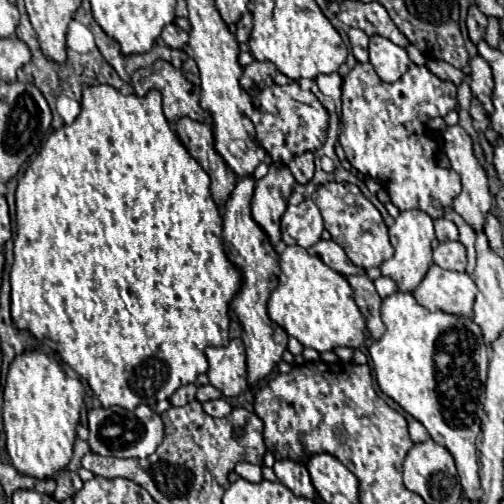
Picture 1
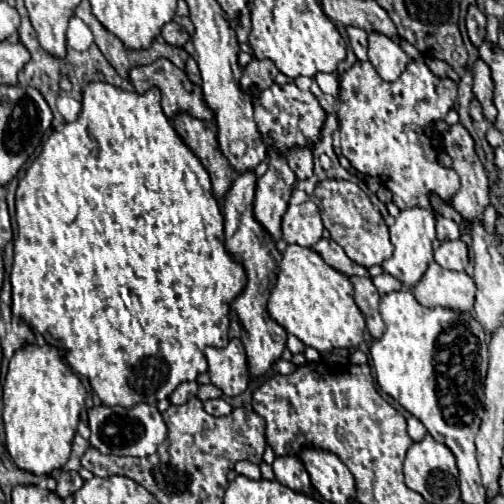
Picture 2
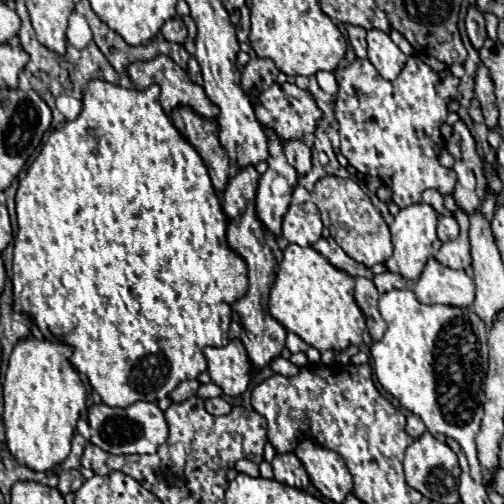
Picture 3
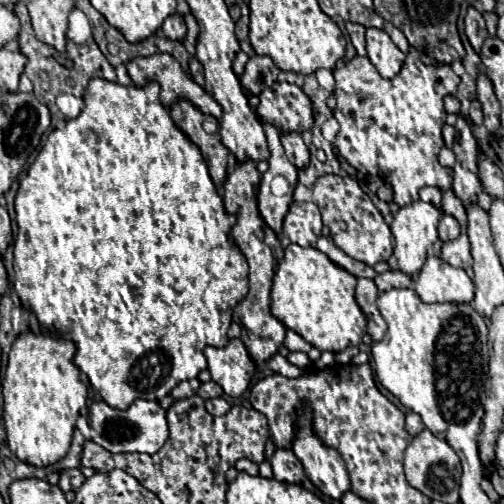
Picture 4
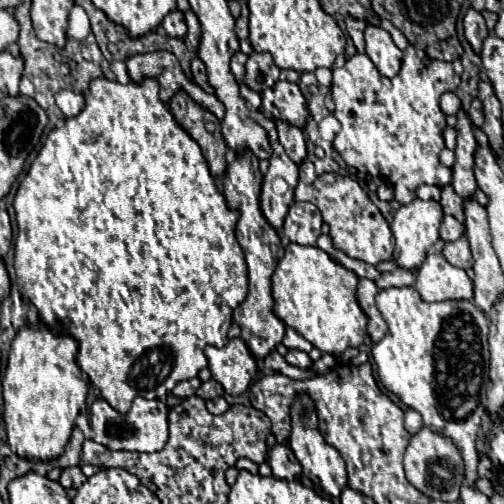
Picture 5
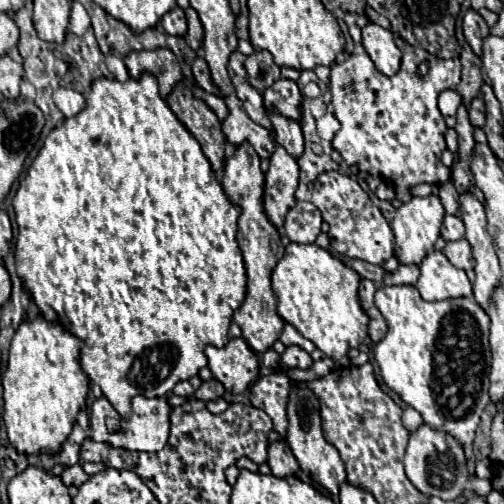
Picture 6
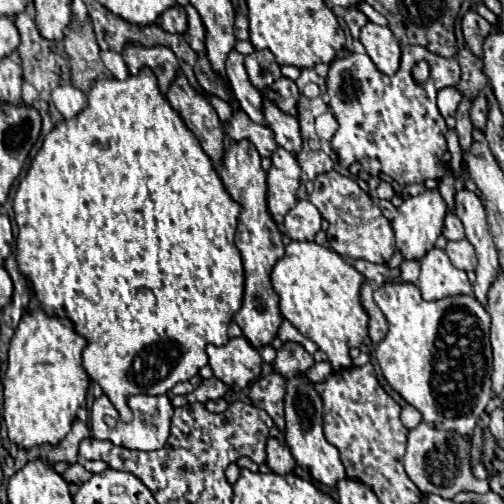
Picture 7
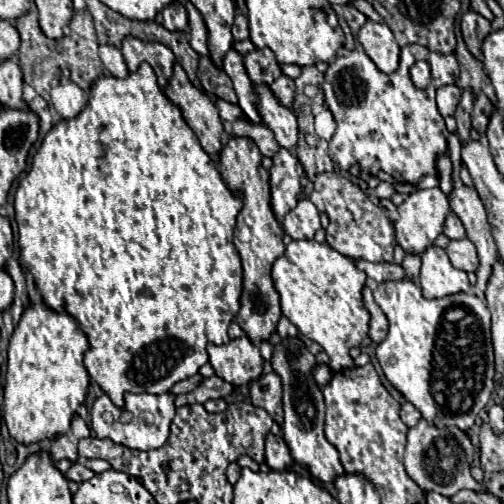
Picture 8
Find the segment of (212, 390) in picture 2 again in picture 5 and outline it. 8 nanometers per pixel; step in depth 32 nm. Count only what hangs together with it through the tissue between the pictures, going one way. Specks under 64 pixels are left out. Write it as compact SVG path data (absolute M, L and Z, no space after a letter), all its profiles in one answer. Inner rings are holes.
M208 380L208 382L202 382L202 386L196 390L196 394L202 398L202 400L210 400L210 398L218 398L224 394L222 386L216 382L216 380Z

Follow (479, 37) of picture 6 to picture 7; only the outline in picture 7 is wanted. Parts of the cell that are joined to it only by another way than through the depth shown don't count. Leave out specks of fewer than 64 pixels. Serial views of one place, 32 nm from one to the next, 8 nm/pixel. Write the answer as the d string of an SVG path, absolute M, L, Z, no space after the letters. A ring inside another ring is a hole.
M468 10L464 14L464 18L462 18L464 40L478 58L482 58L482 42L490 34L490 30L492 30L492 26L476 10Z

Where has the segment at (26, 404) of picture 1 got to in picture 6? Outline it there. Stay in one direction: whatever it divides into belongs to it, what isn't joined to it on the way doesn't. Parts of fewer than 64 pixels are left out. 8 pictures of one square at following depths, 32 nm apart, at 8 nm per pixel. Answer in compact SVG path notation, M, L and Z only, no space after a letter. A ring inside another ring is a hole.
M42 316L36 320L26 320L14 334L12 346L10 346L10 358L8 368L2 378L4 388L4 422L8 430L8 440L20 454L58 454L62 444L72 432L72 426L76 422L76 414L86 402L88 394L88 378L80 368L78 354L80 354L82 342L72 336L68 330L64 330L58 324L48 324Z

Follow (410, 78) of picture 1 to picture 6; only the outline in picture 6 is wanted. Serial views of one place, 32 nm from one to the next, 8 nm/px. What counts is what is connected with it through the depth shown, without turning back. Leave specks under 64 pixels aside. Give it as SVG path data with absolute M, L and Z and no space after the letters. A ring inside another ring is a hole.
M406 45L404 56L402 56L402 66L396 76L388 78L376 70L372 64L370 56L366 52L362 54L352 54L344 58L344 62L334 64L330 68L330 94L332 94L332 104L334 104L334 116L340 122L340 130L332 140L334 150L340 152L342 160L348 166L358 166L360 171L371 176L382 176L388 178L394 184L396 198L400 202L410 202L412 200L412 188L416 184L444 184L450 180L452 172L440 162L438 152L442 154L446 150L444 142L444 130L446 122L444 116L438 108L438 96L444 90L456 90L460 84L460 70L452 60L436 60L434 56L428 56L422 48ZM428 60L428 72L424 76L418 74L420 62Z

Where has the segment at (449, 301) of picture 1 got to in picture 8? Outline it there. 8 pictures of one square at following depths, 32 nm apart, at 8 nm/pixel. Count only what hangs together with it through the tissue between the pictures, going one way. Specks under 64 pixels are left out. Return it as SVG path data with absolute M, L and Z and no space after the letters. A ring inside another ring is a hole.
M432 246L422 256L422 270L420 270L420 288L424 298L444 298L458 292L472 292L466 272L454 268L450 264L448 254Z

